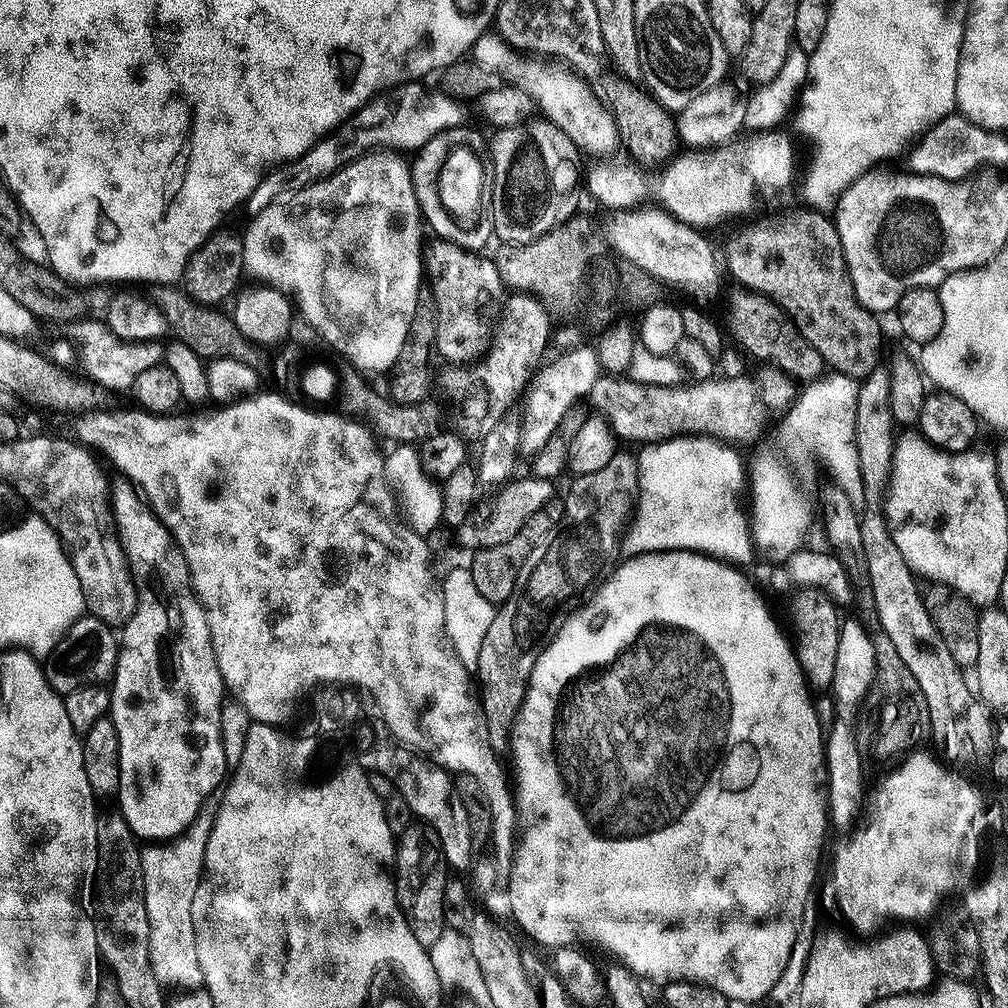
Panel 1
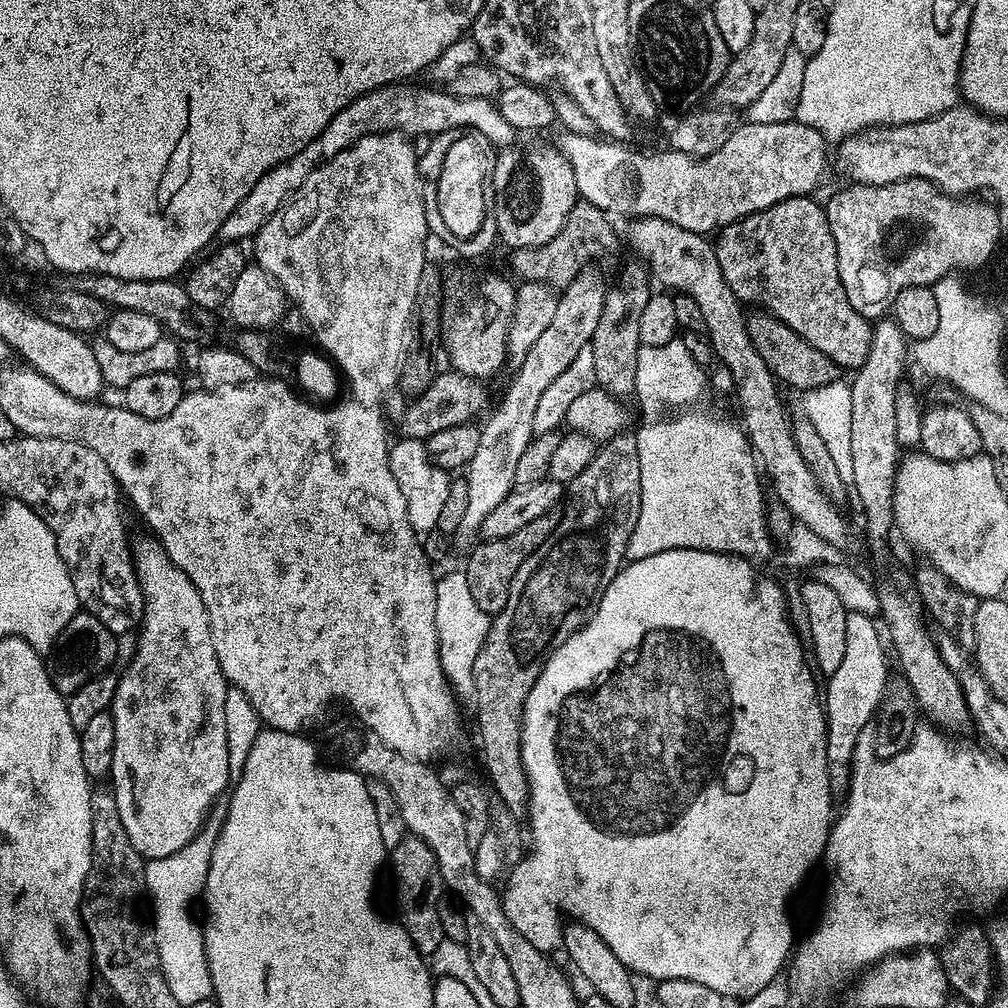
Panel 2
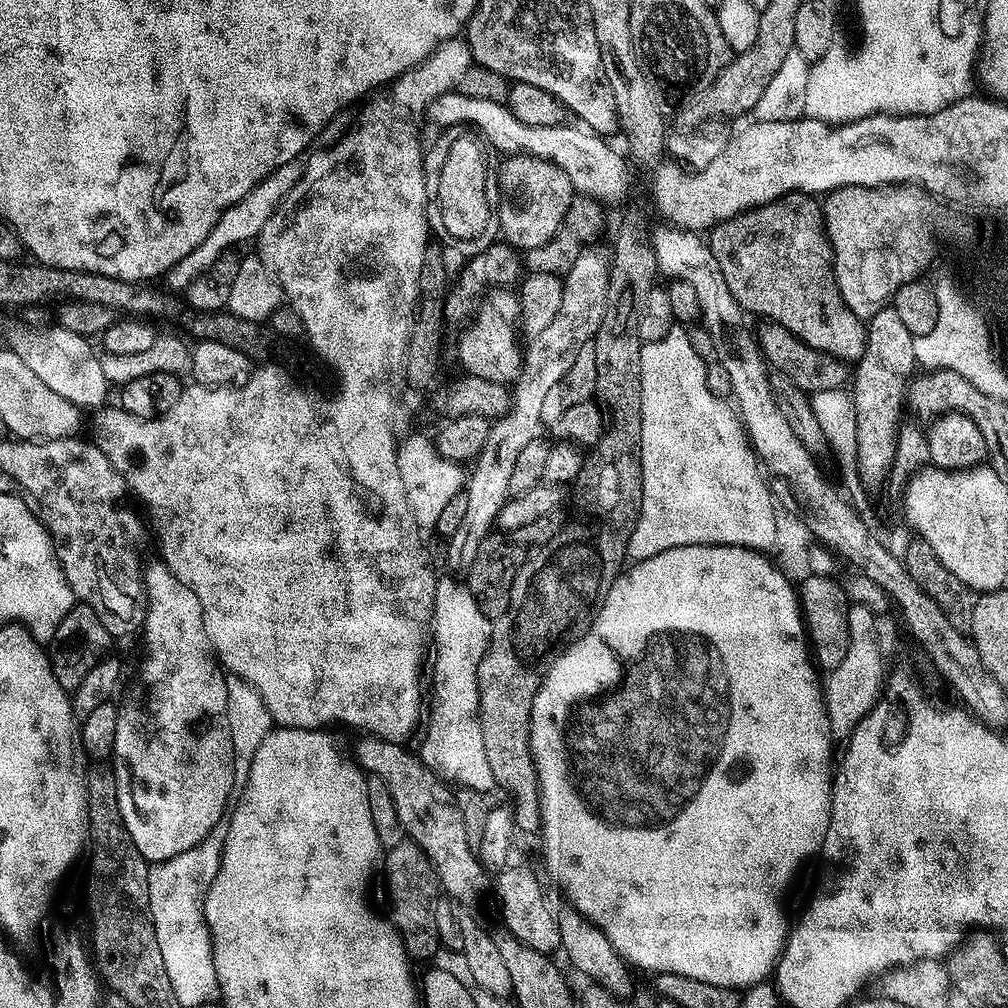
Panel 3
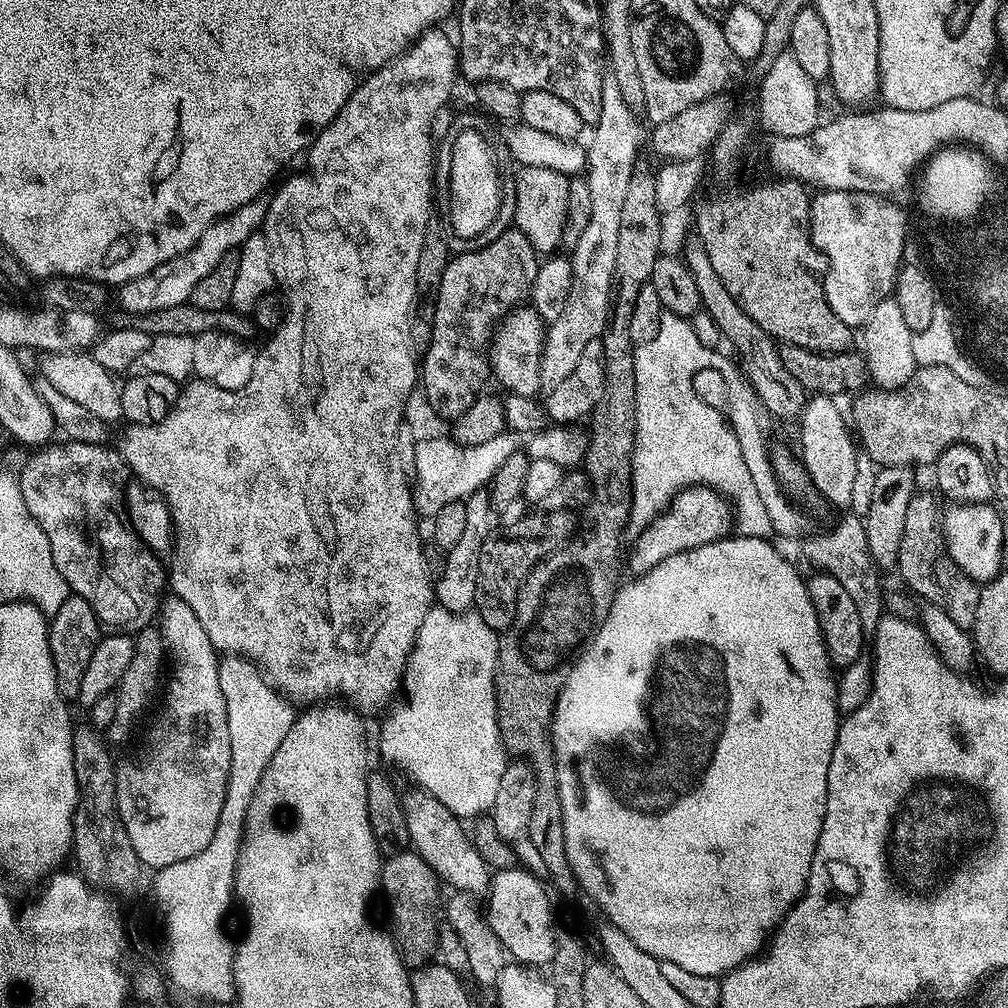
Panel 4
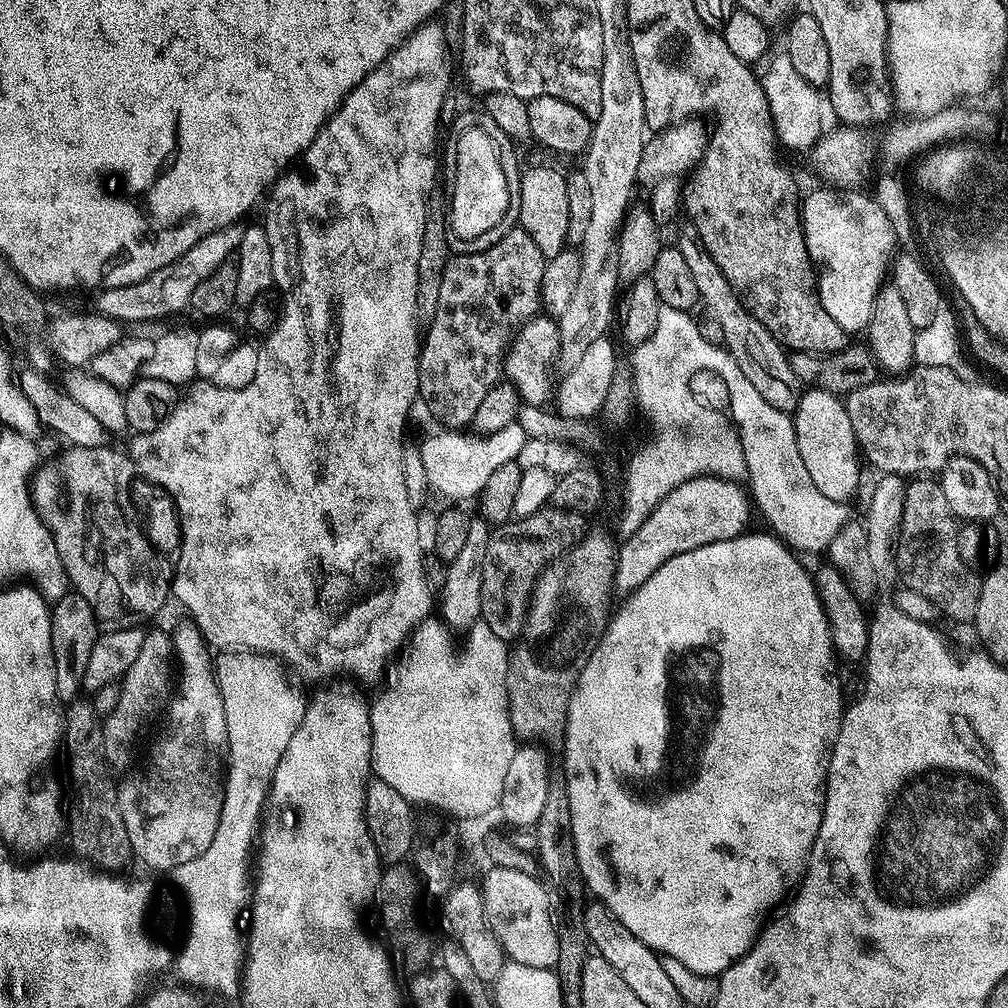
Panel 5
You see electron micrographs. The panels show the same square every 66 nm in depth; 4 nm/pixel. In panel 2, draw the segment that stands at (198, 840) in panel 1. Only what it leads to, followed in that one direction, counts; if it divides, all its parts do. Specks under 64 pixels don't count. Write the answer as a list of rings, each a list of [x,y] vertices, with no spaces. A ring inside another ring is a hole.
[[[205,826],[200,833],[180,850],[144,865],[144,877],[150,897],[150,916],[154,921],[156,949],[160,968],[168,980],[174,998],[181,1006],[213,999],[214,989],[210,970],[204,953],[204,934],[201,925],[192,917],[192,903],[204,891],[208,867],[212,857],[212,845],[218,835],[217,829]]]

